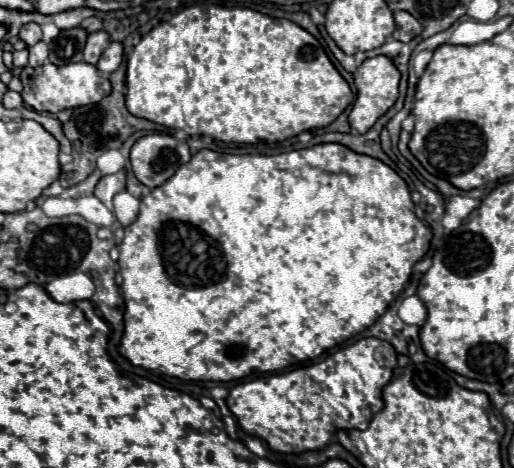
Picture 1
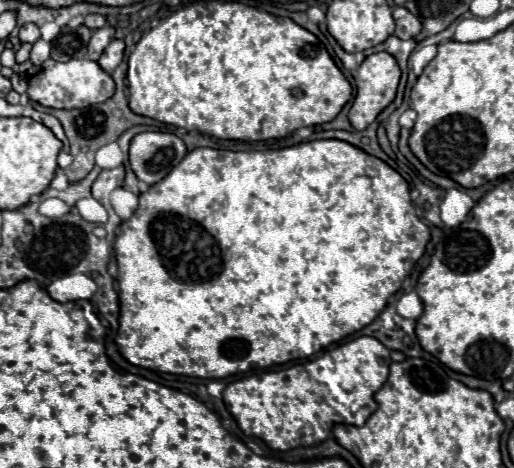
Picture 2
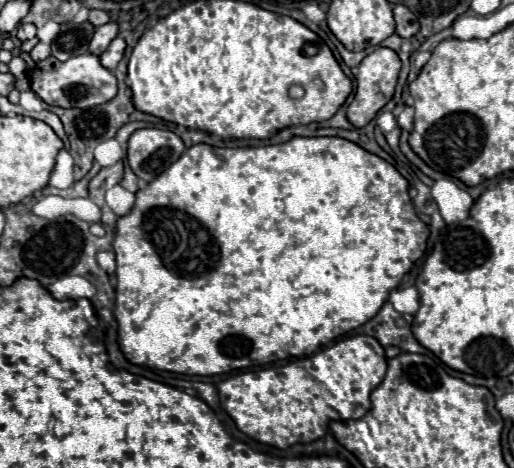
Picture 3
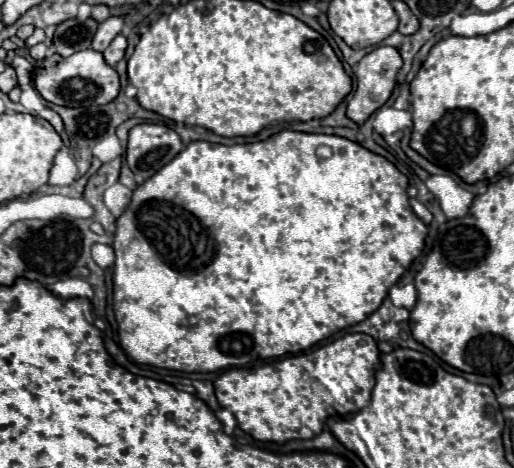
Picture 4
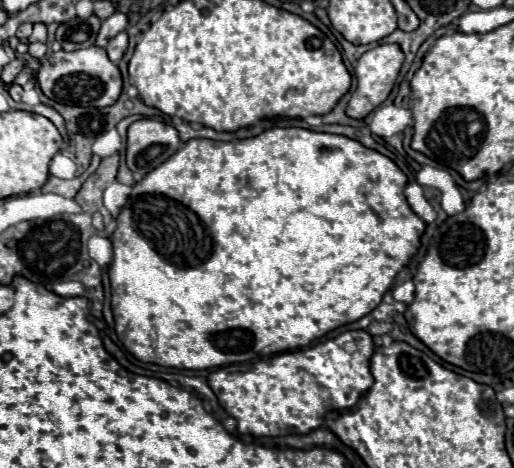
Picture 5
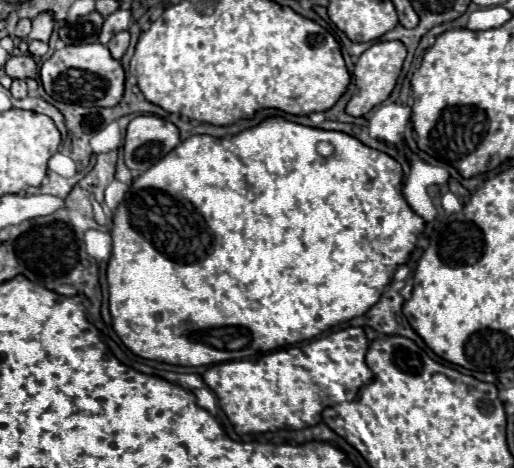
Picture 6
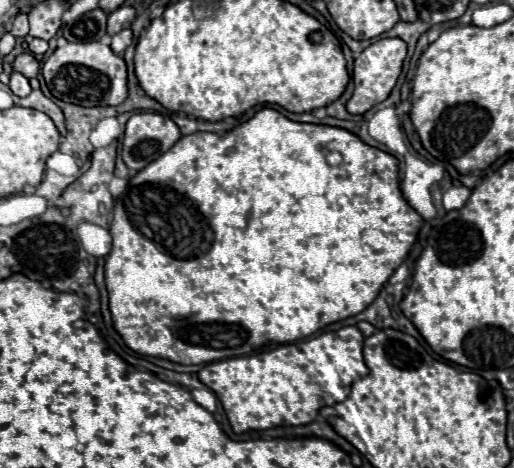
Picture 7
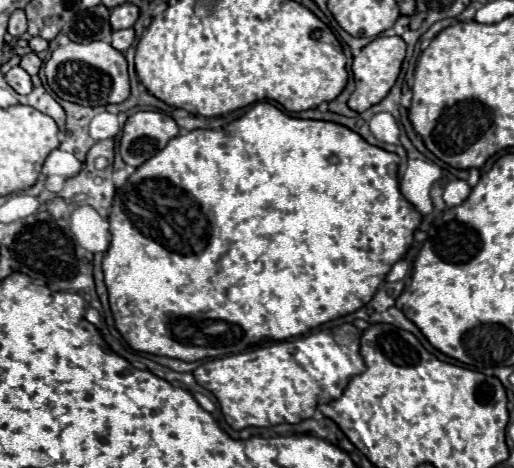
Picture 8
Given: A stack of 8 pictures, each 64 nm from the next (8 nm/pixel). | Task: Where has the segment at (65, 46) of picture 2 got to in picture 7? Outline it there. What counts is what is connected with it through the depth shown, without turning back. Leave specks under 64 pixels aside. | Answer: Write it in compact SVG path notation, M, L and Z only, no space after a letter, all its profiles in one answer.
M96 8L80 16L72 26L64 26L64 38L68 42L92 42L106 38L106 18L108 14L102 8Z

